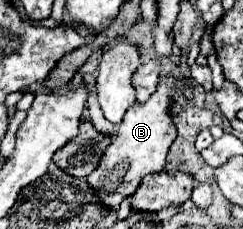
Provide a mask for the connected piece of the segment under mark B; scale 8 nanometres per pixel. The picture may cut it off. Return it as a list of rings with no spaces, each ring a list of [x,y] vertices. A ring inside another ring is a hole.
[[[161,77],[157,91],[151,95],[147,103],[135,103],[129,107],[125,113],[119,133],[111,139],[111,145],[105,149],[101,155],[99,165],[95,167],[93,173],[89,173],[85,179],[93,191],[97,191],[97,199],[105,203],[105,207],[115,209],[121,205],[121,201],[129,195],[133,195],[143,181],[145,175],[151,173],[161,173],[165,167],[165,157],[167,151],[177,137],[177,129],[173,123],[173,117],[169,113],[171,103],[173,103],[173,89],[175,89],[177,79],[175,77]]]

